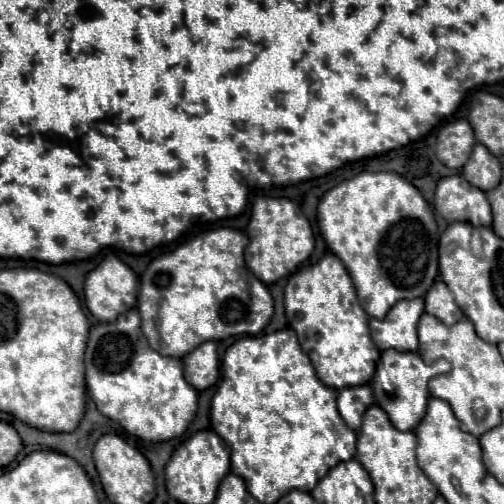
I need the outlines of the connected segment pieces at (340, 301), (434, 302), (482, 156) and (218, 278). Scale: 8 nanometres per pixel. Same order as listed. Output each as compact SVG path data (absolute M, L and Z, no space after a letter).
M327 254L317 264L301 268L289 276L289 282L285 286L285 312L287 312L289 326L297 332L299 344L305 350L305 354L311 358L315 372L323 384L327 384L329 388L341 390L345 386L371 382L371 378L375 374L375 364L377 364L381 352L377 350L377 346L371 340L369 316L361 308L355 288L351 284L351 278L347 276L347 270L343 268L341 260L335 254Z
M437 280L425 294L425 312L437 316L445 324L455 324L463 318L463 312L455 304L451 290L441 280Z
M475 144L461 174L469 184L475 184L477 188L483 188L487 192L495 188L495 184L499 184L501 164L483 144Z
M215 228L189 238L169 254L157 256L153 262L149 262L149 266L141 274L137 310L143 320L143 334L155 352L163 356L183 358L187 352L191 352L191 348L197 348L207 340L223 340L241 334L255 336L267 326L273 316L273 298L267 286L257 280L245 266L243 250L247 244L249 240L243 232L233 228Z

